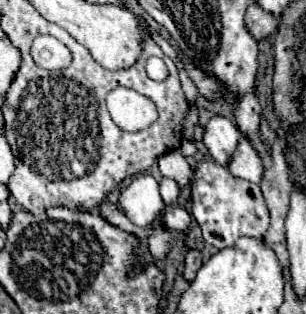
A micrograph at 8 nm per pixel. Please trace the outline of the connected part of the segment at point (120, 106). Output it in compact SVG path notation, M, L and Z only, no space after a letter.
M126 87L110 91L106 97L106 105L112 121L124 131L142 131L158 119L154 101Z

